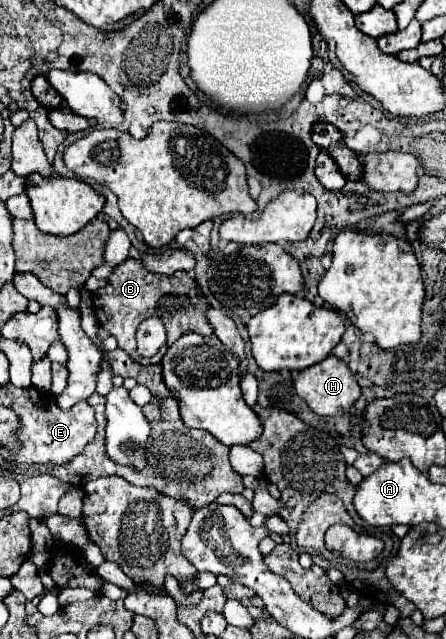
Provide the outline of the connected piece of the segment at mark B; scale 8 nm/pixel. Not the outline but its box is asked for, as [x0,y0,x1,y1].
[92,258,212,366]

